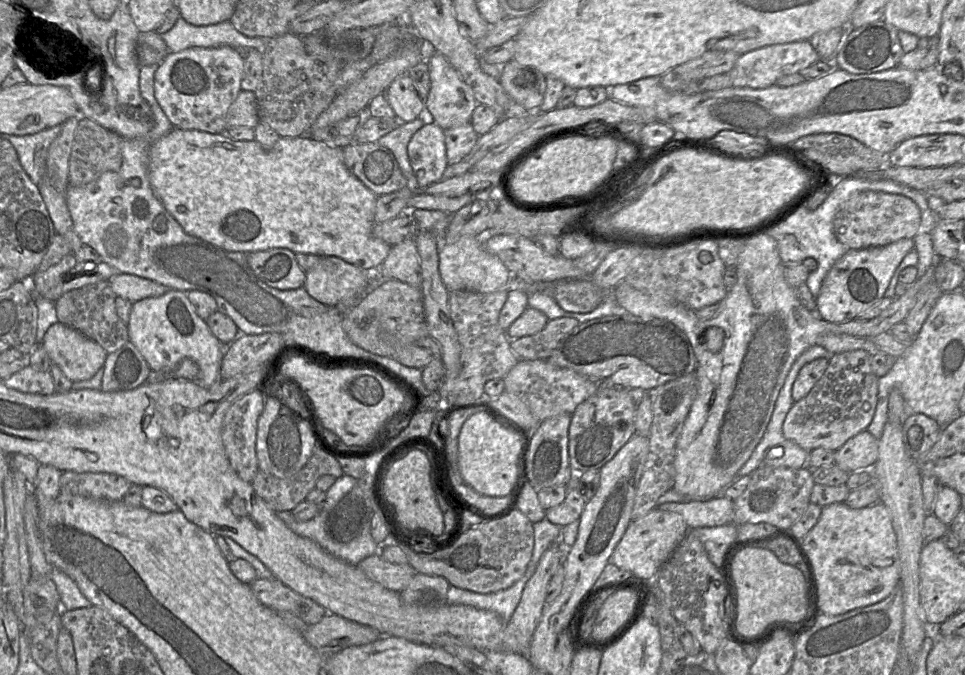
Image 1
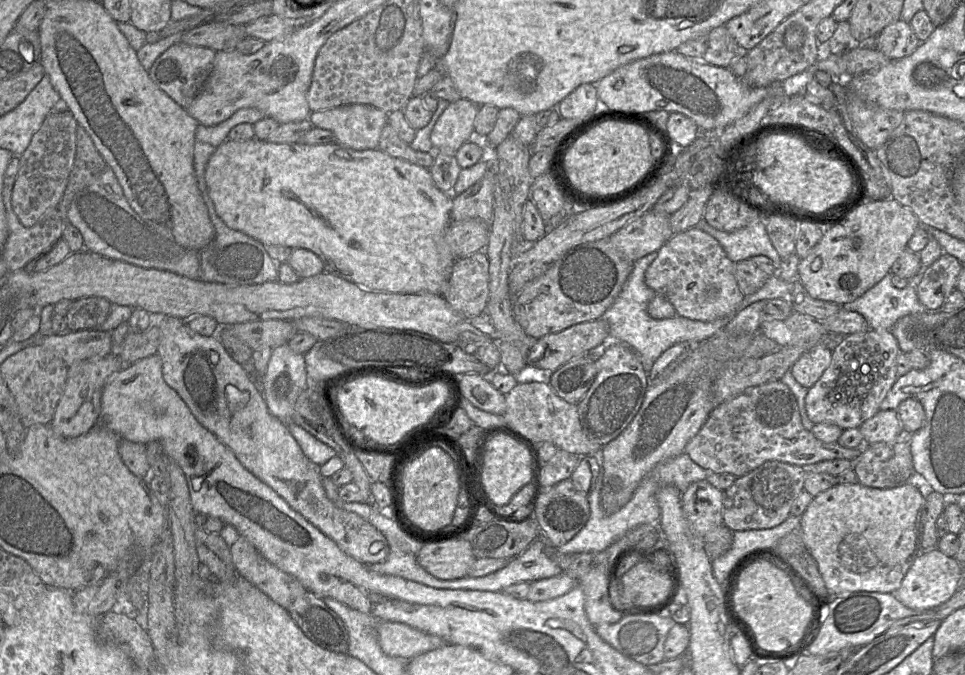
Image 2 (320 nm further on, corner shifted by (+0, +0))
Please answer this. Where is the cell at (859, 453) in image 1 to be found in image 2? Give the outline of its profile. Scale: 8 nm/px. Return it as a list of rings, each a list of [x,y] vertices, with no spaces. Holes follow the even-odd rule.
[[[879,410],[859,428],[865,444],[892,442],[906,437],[897,410]]]

